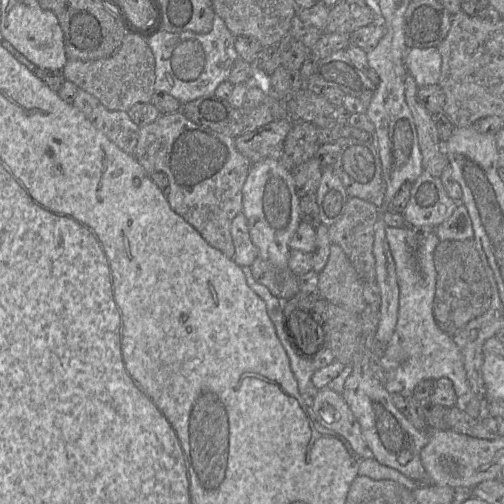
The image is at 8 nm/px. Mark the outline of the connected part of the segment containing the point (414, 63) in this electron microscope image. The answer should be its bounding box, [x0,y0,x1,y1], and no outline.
[404,47,442,88]

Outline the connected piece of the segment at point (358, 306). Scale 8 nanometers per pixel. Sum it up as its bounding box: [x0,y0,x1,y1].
[318,243,367,313]

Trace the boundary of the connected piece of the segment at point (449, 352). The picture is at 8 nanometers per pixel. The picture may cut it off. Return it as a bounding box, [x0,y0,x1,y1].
[384,225,485,401]

